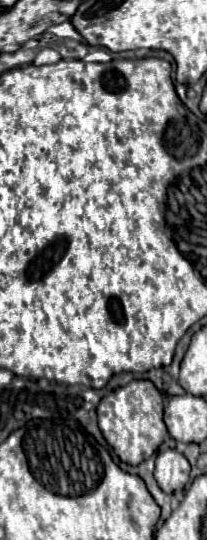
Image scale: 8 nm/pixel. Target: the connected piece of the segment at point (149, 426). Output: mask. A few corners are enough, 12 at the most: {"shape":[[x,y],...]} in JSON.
{"shape":[[132,380],[98,404],[98,426],[126,464],[166,438],[164,396]]}

